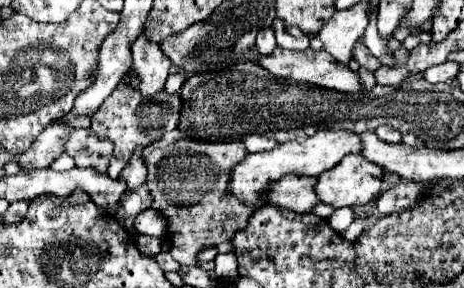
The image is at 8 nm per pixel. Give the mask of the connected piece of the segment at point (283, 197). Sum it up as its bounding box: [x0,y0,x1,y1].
[267,175,319,213]

